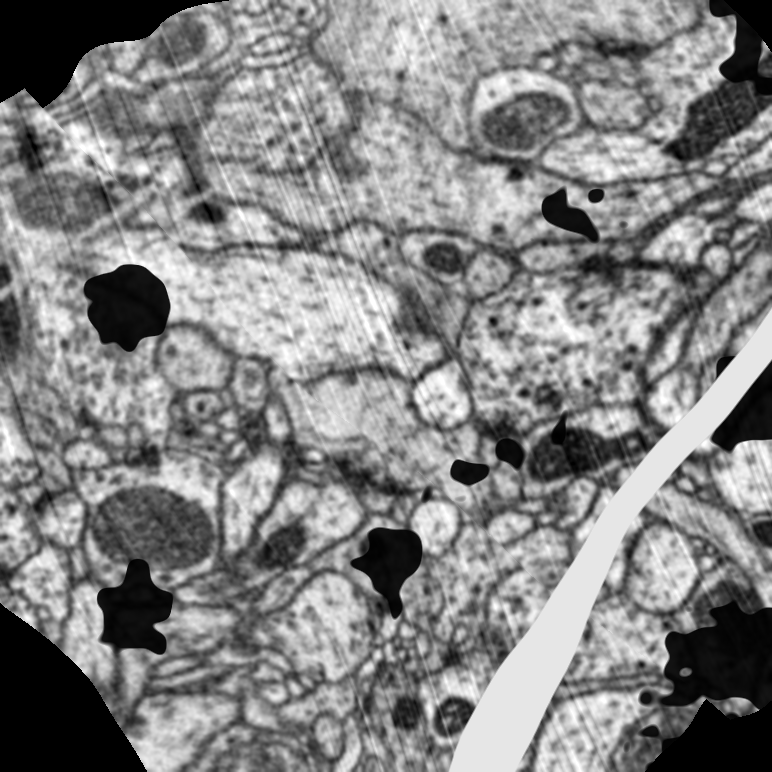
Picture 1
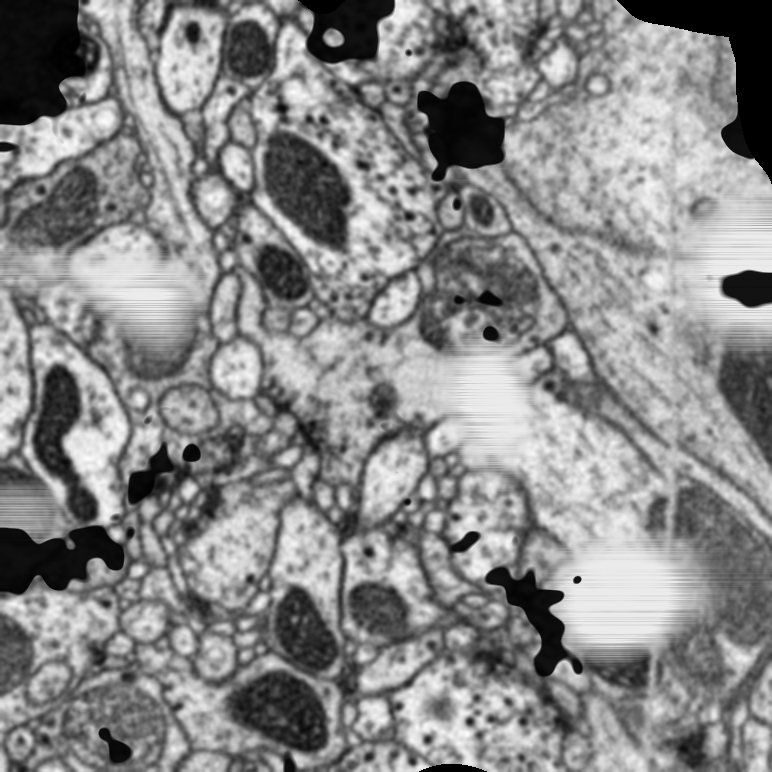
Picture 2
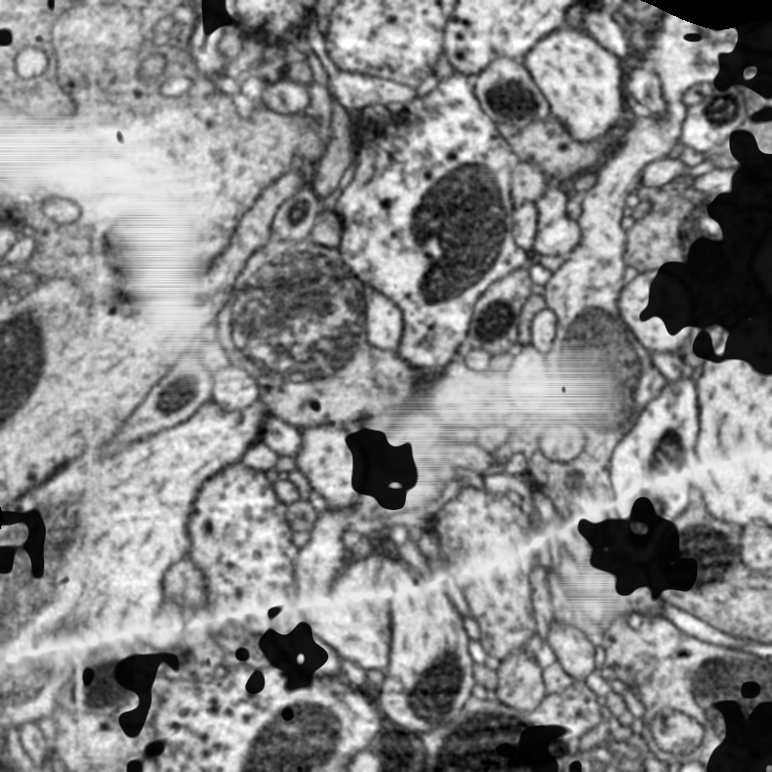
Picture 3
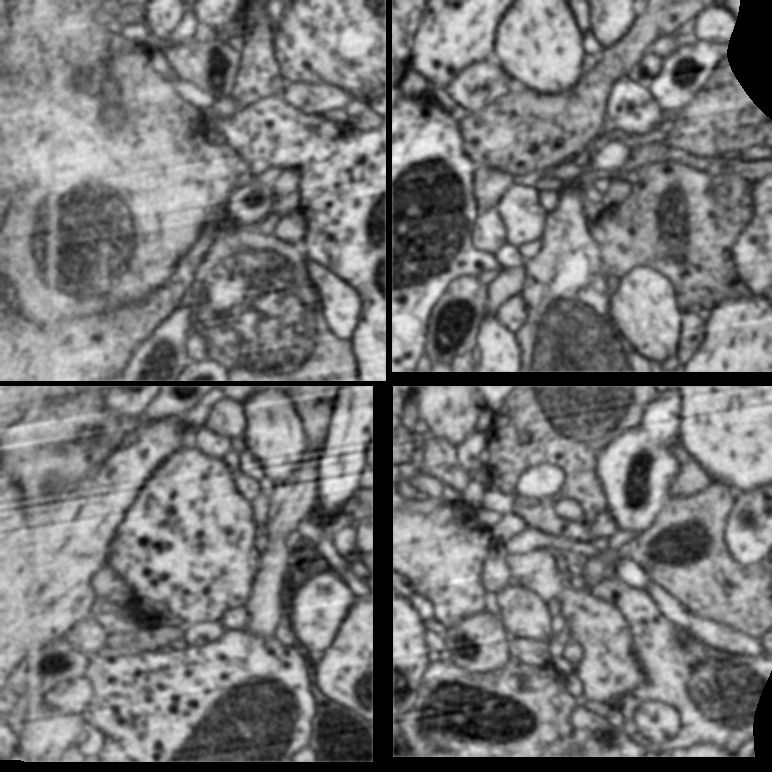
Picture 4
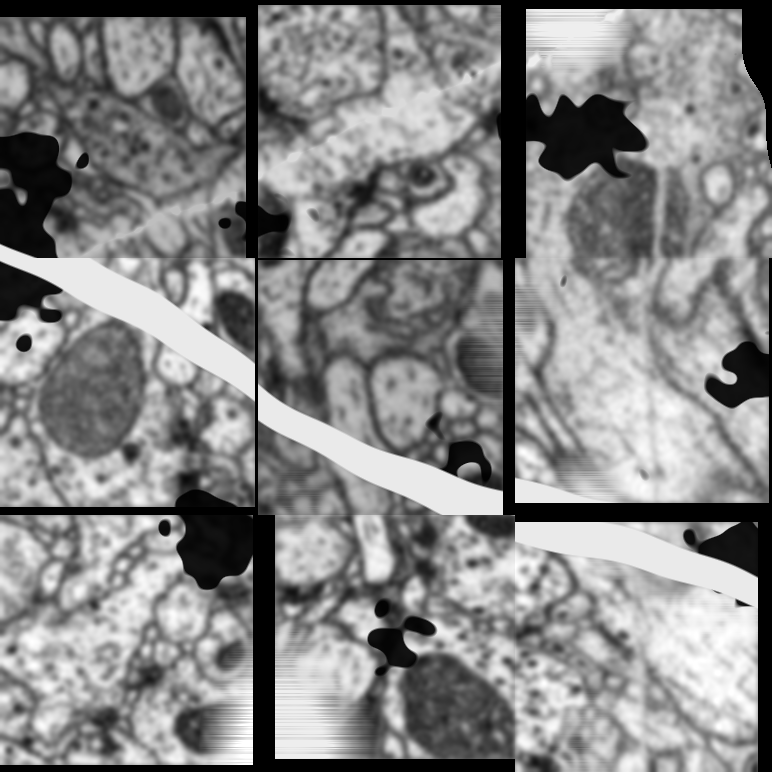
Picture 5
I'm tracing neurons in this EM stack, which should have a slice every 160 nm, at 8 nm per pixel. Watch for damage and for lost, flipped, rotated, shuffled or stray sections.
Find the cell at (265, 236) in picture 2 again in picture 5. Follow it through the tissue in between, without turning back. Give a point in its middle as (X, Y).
(240, 320)

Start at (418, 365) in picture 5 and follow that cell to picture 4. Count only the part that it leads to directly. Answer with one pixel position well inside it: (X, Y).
(275, 435)

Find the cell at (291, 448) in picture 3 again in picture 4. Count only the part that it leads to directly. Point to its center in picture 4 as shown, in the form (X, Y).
(227, 418)

